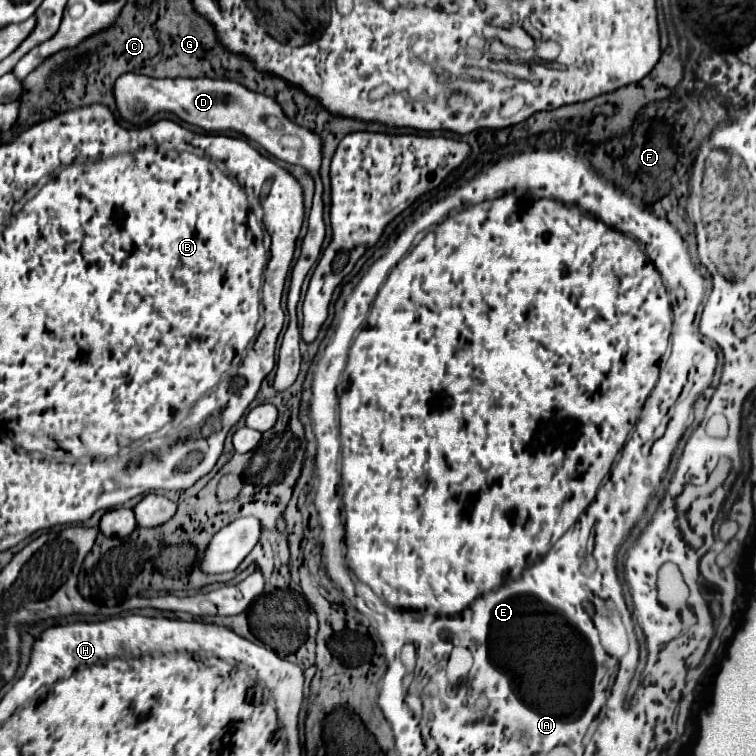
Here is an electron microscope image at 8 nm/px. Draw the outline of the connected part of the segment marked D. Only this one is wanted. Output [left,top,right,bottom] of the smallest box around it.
[114,74,322,182]

